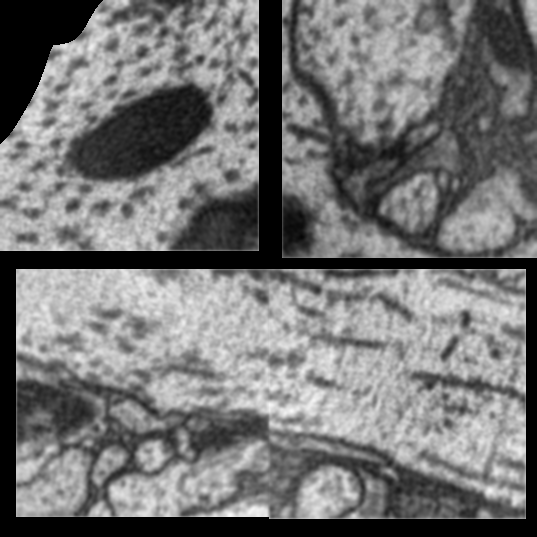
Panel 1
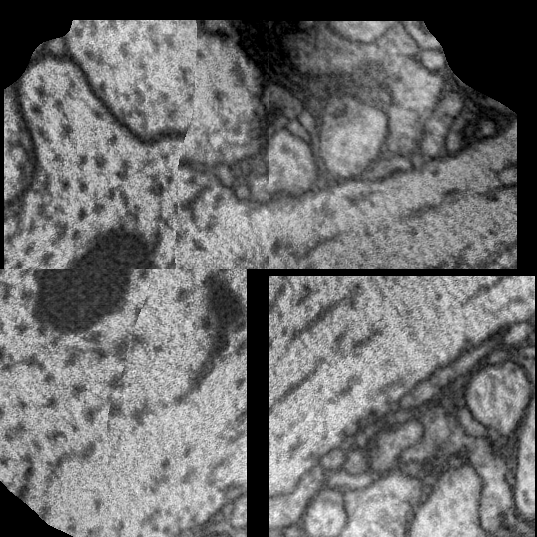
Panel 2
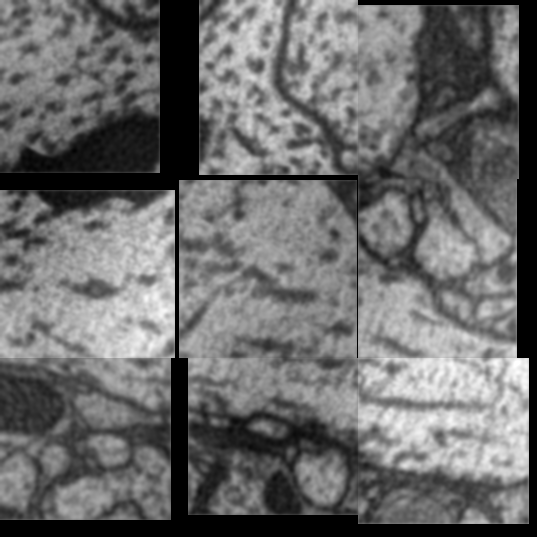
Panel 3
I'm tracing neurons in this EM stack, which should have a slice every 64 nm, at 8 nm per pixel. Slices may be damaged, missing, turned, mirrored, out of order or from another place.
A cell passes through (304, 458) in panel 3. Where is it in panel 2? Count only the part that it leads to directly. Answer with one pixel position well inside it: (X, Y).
(499, 396)

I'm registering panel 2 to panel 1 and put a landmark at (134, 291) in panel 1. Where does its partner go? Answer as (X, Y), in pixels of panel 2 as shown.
(178, 425)

